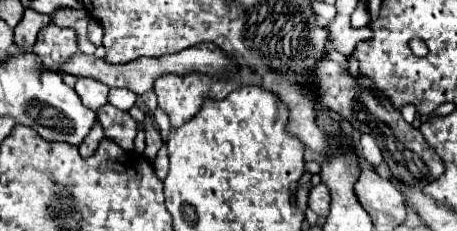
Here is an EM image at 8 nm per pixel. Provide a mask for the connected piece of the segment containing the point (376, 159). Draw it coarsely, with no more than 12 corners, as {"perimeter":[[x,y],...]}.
{"perimeter":[[361,135],[361,155],[373,167],[381,159],[381,149],[369,135]]}

